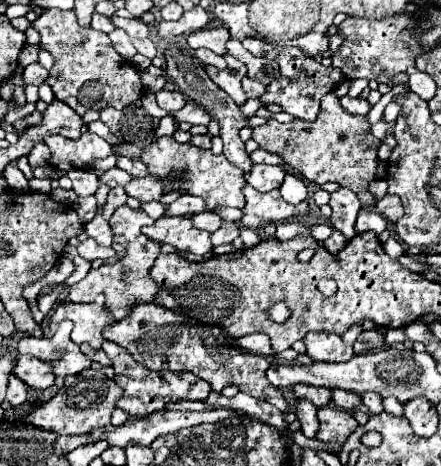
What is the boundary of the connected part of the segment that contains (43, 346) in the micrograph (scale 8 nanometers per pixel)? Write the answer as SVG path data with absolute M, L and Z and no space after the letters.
M62 319L62 324L52 339L24 337L18 343L18 351L50 363L58 377L82 373L84 369L88 369L92 365L92 361L70 339L72 329L74 329L74 323L70 319Z

